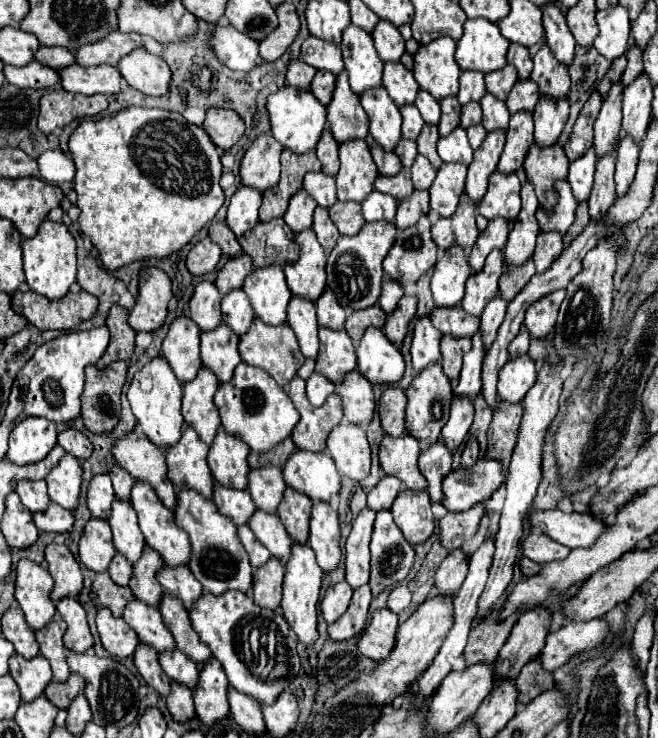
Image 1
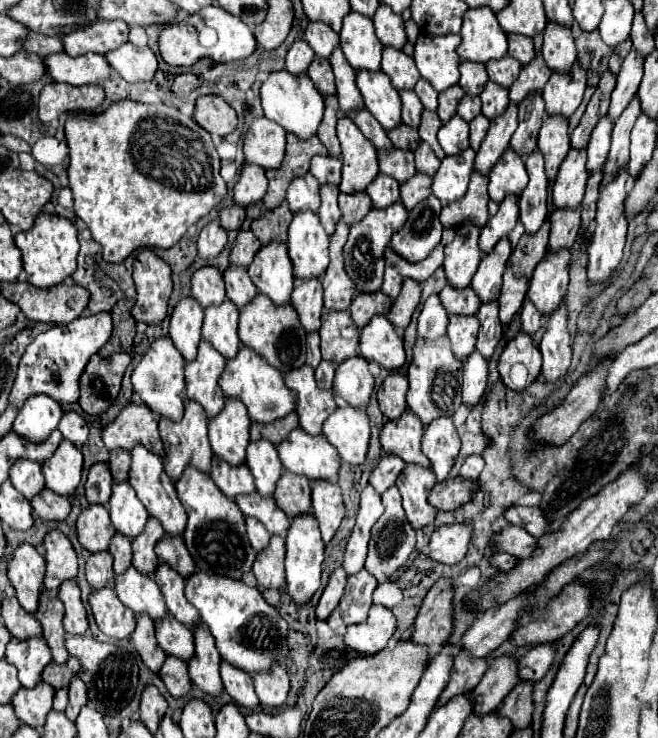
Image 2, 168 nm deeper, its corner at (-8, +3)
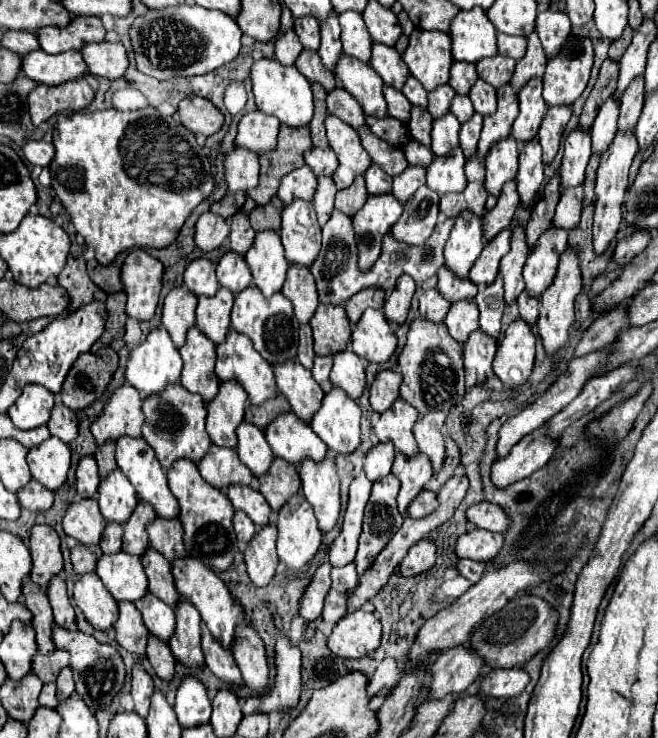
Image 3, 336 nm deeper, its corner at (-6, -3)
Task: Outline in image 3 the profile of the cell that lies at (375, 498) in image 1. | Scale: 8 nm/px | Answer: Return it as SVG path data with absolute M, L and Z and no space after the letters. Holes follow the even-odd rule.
M379 443L375 445L367 457L365 457L365 475L369 481L377 481L383 479L385 475L391 473L393 467L393 459L395 459L395 449L393 443Z

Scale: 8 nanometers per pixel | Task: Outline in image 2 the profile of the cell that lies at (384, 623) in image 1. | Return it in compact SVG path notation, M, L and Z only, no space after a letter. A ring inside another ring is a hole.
M373 605L369 609L367 621L347 627L343 641L353 651L373 655L379 653L391 641L393 633L395 633L395 615L383 605Z

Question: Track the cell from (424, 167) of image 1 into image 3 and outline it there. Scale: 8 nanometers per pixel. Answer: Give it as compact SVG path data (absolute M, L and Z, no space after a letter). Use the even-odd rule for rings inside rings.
M413 139L403 147L403 153L405 153L409 165L429 167L429 163L433 163L433 153L431 153L431 149L427 149L425 145L421 145L421 143L413 141Z

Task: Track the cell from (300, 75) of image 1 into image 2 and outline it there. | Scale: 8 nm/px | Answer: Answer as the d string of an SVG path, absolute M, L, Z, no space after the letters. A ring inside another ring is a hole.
M297 39L289 51L287 51L287 57L285 57L285 69L289 73L303 73L307 69L307 65L311 63L311 59L315 57L313 49L303 41L303 39Z

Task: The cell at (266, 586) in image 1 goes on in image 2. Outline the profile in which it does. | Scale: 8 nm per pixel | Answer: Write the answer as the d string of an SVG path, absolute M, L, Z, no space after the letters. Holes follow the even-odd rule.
M273 535L267 549L257 553L253 563L253 573L257 579L257 587L263 589L279 589L285 581L285 539L281 535Z

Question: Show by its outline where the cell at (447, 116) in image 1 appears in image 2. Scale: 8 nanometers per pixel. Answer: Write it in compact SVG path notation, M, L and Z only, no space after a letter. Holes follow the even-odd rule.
M453 85L449 89L445 89L443 93L439 93L439 107L437 107L437 113L439 113L439 119L443 123L447 123L455 113L457 113L457 105L459 101L463 99L465 91L459 87L459 85Z

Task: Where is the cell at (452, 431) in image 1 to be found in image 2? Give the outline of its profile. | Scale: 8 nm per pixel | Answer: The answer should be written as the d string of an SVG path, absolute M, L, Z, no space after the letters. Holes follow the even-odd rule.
M473 351L465 359L463 367L463 403L469 409L473 409L481 401L483 391L487 387L487 377L489 377L489 361L479 351Z

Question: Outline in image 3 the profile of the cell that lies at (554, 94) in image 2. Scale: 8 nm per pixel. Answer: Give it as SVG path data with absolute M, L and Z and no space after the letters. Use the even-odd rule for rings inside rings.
M571 35L561 55L549 59L543 75L543 99L549 107L573 105L587 87L593 67L593 45L589 37Z

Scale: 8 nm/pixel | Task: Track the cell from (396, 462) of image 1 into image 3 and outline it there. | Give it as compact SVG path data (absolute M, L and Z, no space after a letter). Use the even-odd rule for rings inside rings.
M397 399L389 411L385 411L373 427L373 433L379 437L381 443L391 441L399 453L405 457L419 455L417 443L413 439L413 423L417 421L419 413L415 407Z

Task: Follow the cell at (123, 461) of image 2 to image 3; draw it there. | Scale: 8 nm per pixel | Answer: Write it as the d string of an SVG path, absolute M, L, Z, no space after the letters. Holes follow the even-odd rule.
M107 441L105 445L99 445L99 449L95 453L95 459L97 459L97 465L99 465L101 479L105 479L105 475L109 475L111 471L117 469L117 463L115 463L115 443Z

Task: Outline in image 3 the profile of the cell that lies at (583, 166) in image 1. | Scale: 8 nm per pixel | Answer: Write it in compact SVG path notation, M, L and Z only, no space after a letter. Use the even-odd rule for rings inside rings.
M611 97L605 101L605 105L601 105L597 119L591 127L591 143L593 143L593 155L603 155L615 133L617 133L617 117L619 117L619 103Z

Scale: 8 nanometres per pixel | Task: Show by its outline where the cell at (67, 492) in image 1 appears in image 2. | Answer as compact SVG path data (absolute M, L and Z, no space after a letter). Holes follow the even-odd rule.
M63 439L55 453L43 461L41 465L45 475L45 485L61 495L71 495L79 481L81 481L81 469L83 469L83 455L81 449L77 449L71 441Z

